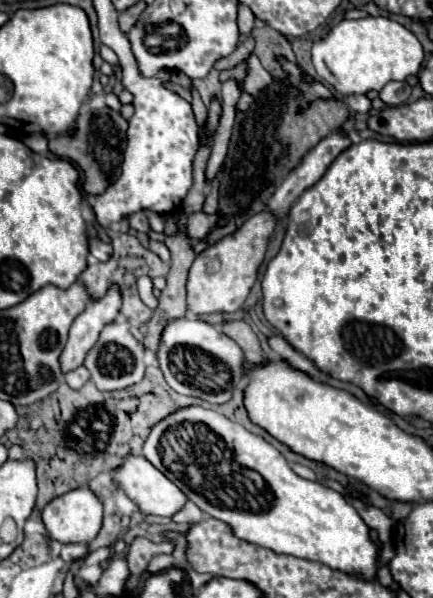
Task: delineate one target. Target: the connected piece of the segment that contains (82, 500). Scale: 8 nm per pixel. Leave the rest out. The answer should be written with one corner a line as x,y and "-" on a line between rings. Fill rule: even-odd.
89,487
73,489
43,509
49,537
61,543
91,543
101,529
101,519
103,503

